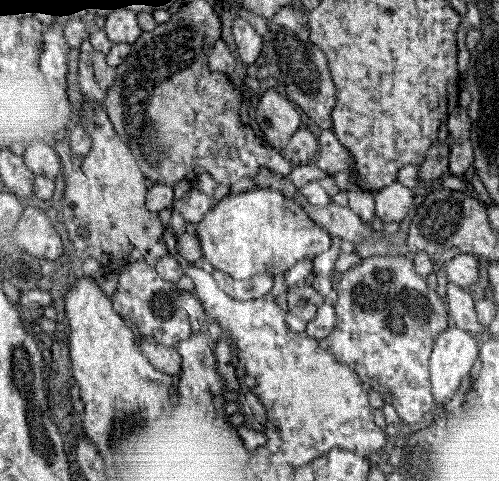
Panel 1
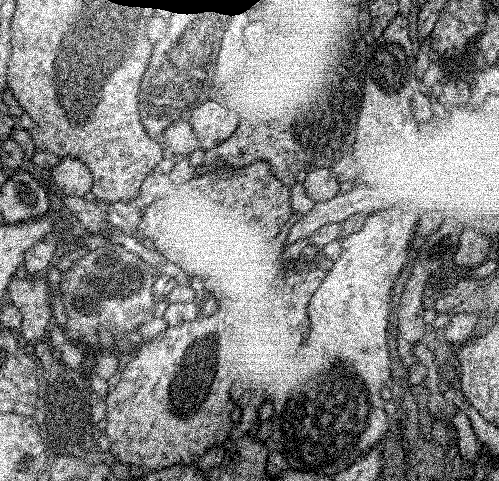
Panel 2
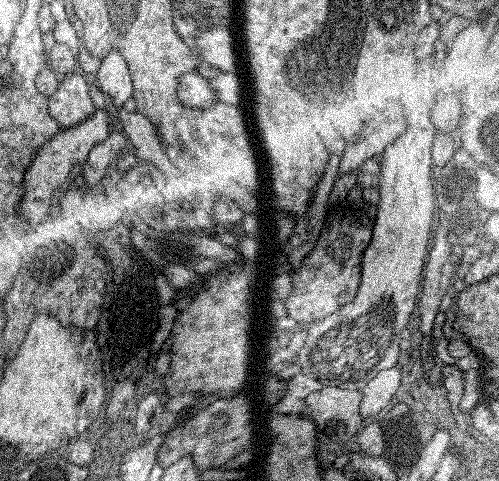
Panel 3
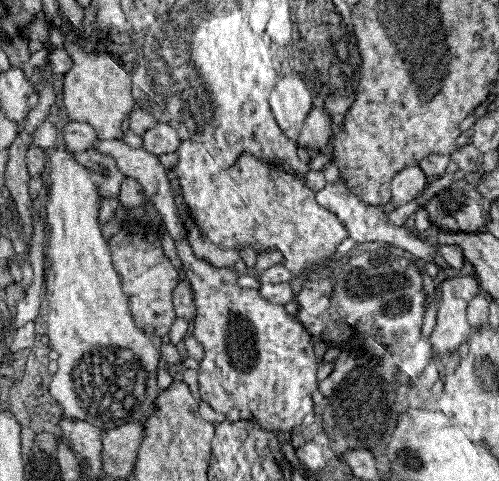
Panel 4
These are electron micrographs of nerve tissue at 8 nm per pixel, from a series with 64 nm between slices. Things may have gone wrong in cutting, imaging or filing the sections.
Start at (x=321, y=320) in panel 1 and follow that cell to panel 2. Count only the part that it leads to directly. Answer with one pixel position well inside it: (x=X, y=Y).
(x=176, y=314)

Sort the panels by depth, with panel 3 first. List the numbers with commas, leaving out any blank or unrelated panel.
3, 2, 4, 1

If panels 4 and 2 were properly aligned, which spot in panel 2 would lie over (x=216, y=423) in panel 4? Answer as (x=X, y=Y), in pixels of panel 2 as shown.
(x=204, y=468)

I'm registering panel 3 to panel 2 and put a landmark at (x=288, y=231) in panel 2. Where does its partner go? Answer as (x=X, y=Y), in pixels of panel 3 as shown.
(x=328, y=172)

